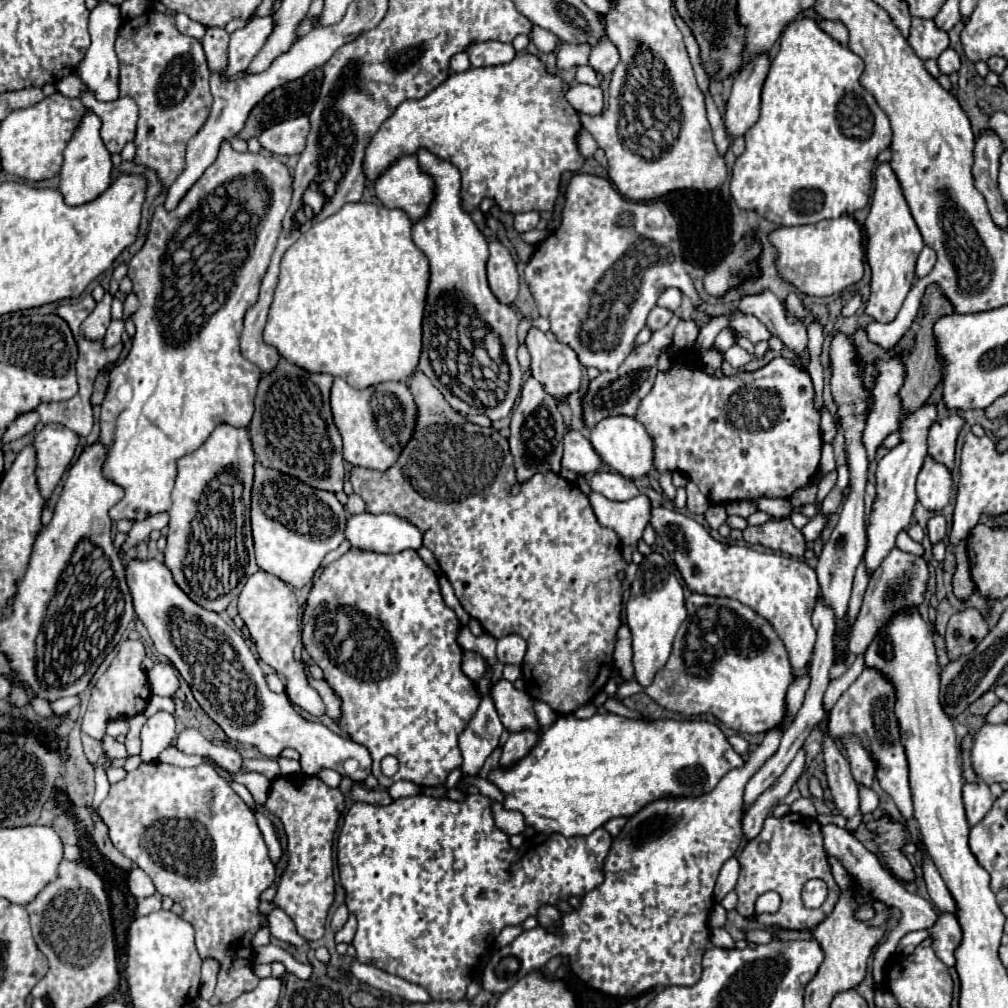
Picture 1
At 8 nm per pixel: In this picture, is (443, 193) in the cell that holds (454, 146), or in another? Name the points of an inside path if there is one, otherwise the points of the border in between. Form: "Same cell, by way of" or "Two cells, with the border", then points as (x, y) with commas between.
Two cells, with the border (417, 156), (421, 149), (429, 150), (434, 156), (450, 162), (459, 170), (461, 174), (461, 205), (470, 215)

